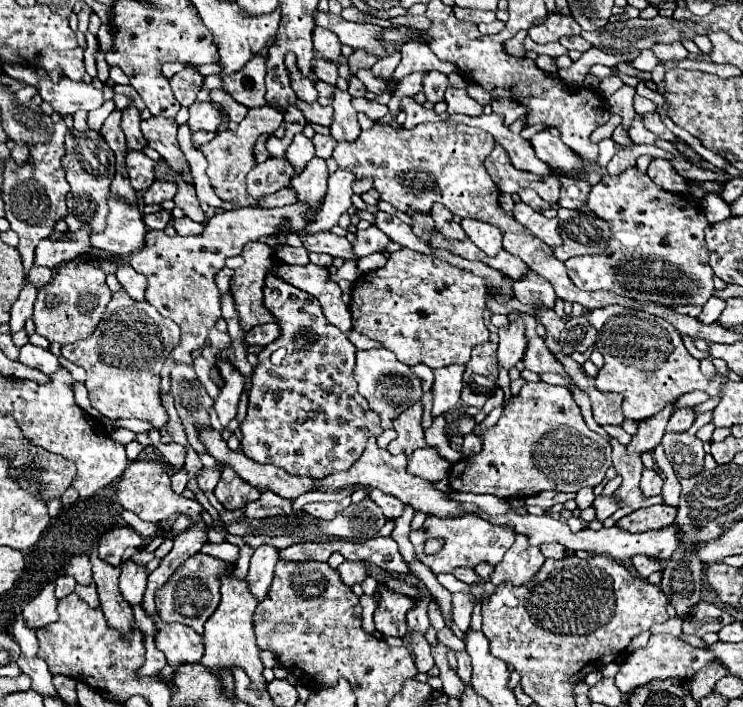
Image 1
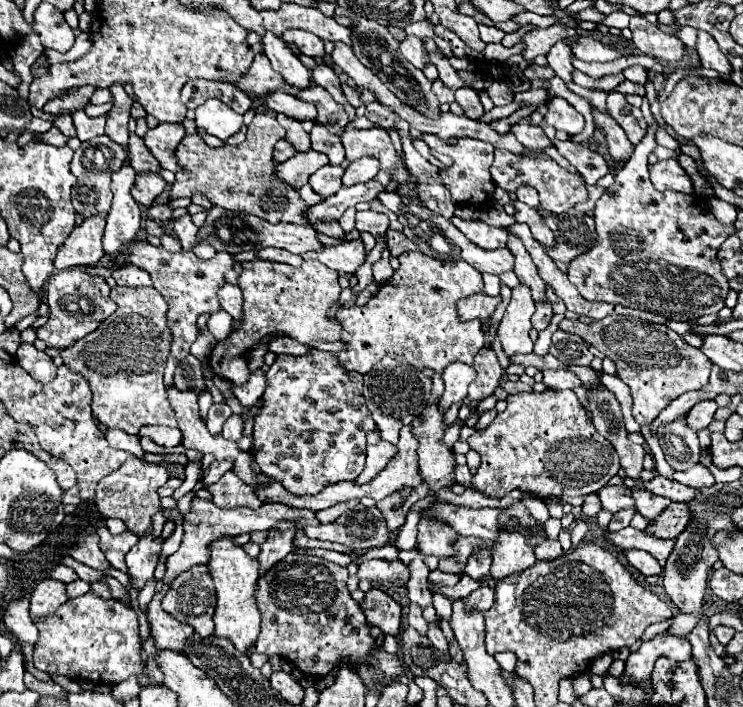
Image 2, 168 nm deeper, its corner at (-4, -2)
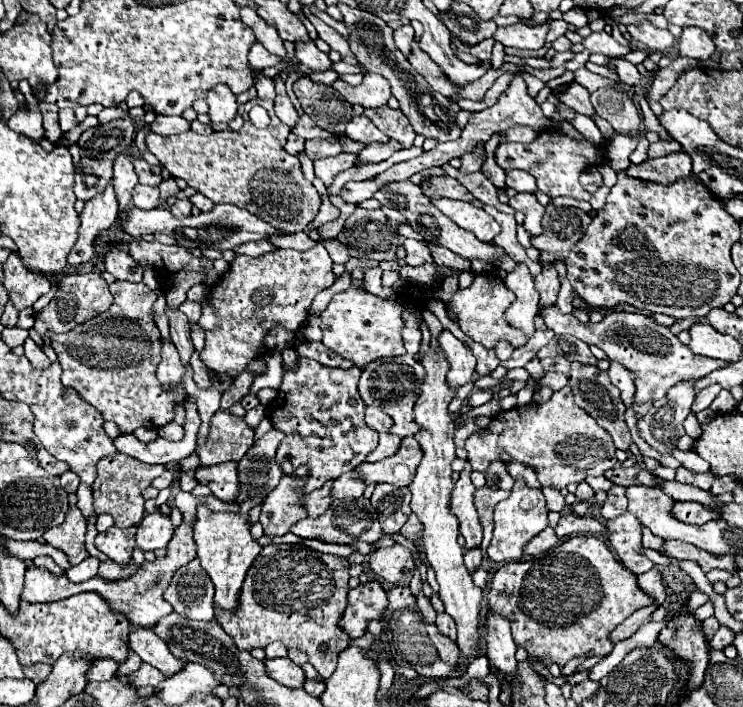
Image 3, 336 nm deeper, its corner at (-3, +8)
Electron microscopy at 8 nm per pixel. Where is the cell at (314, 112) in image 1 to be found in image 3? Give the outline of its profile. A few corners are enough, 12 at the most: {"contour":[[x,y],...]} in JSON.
{"contour":[[260,74],[254,86],[260,98],[276,98],[274,80]]}

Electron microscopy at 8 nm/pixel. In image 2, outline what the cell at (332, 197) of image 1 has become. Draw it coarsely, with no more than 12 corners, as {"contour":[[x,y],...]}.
{"contour":[[373,156],[351,162],[343,174],[343,186],[369,182],[379,172]]}

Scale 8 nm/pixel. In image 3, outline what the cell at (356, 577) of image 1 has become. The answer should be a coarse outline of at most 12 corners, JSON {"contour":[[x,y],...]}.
{"contour":[[396,544],[368,556],[370,568],[390,584],[408,586],[410,550]]}

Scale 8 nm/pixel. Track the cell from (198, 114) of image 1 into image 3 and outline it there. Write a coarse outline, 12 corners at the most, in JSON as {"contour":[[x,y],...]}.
{"contour":[[224,84],[206,96],[212,124],[236,118],[236,96]]}

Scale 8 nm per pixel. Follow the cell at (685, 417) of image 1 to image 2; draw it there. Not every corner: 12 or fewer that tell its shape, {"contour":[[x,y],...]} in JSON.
{"contour":[[715,400],[695,404],[687,414],[691,430],[703,430],[717,410]]}

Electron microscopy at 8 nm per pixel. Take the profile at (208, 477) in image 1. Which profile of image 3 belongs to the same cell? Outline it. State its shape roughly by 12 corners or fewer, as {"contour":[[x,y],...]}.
{"contour":[[228,410],[212,418],[202,466],[238,462],[254,430]]}

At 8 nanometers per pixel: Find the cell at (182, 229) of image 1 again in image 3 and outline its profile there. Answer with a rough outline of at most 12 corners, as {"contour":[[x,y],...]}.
{"contour":[[188,198],[178,200],[170,212],[176,218],[190,216],[192,202]]}

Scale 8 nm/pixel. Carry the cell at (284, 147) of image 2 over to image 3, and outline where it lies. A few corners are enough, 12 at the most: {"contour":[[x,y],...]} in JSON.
{"contour":[[296,134],[286,140],[286,152],[296,156],[304,150],[304,140]]}

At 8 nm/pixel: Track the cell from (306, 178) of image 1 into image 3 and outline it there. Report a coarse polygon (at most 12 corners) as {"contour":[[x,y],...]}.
{"contour":[[340,154],[314,162],[316,178],[326,186],[354,166],[356,154]]}

